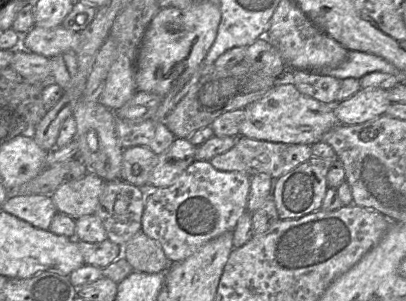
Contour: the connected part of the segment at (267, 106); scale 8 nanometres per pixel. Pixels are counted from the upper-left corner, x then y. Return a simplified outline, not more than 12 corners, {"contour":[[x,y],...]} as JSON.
{"contour":[[277,82],[244,108],[239,134],[311,146],[334,105]]}

